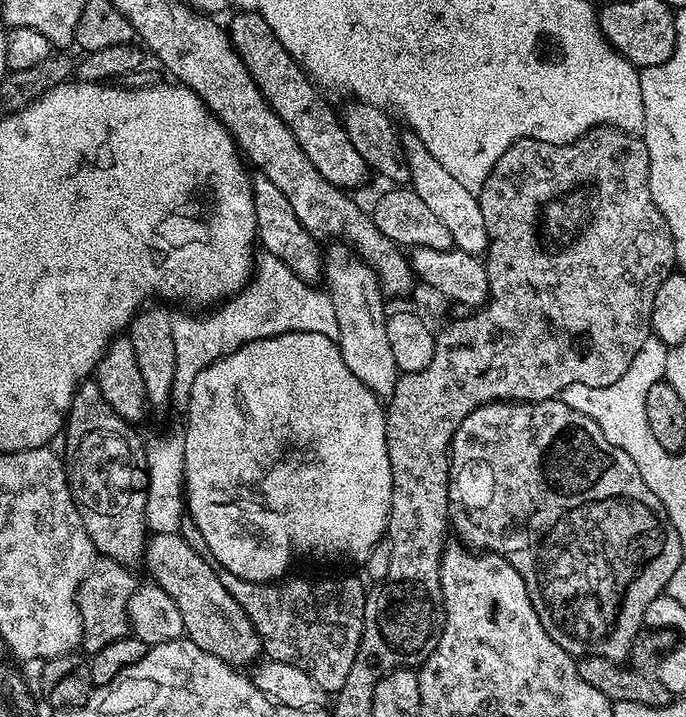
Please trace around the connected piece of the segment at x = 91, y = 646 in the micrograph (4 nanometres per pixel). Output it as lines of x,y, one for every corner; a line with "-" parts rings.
100,558
82,578
76,591
76,605
80,608
80,648
85,653
94,654
110,642
118,642
129,635
128,602
138,583
132,572
133,569
125,564

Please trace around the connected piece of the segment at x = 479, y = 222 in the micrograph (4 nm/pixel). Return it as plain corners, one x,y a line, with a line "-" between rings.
404,130
399,135
404,151
404,160
408,164
408,177
412,191
418,194
418,198
422,198
422,202
426,202
428,209
445,224
446,230
450,230
450,238
455,247
460,248
466,254
474,254
475,256
487,253
486,221
482,218
477,193
466,190
466,186
460,185
435,160
434,154
430,154
430,150
426,150
422,138
418,138
416,132

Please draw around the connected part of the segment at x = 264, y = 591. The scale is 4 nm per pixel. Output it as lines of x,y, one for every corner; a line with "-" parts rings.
220,572
220,581
226,590
238,602
260,635
260,647
263,655
269,660
286,662
290,666
298,666
306,670
314,682
326,694
335,694
342,690
346,683
346,674
350,674
350,666
354,666
354,658
358,654
358,646
364,629
364,597
366,584
356,576
340,576
337,580
320,580
311,584
308,580
281,579
279,582
255,584
249,580
238,578
229,572

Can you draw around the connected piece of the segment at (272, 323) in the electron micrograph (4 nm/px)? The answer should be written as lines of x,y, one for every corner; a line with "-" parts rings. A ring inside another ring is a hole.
264,252
257,255
252,269
252,278
240,291
227,300
209,307
201,316
179,316
172,322
174,330
174,380
172,400
187,405
194,378
206,366
218,362
226,354
234,354
244,344
262,338
270,338
287,332
309,332
326,334
336,339
338,318
334,318
334,306
327,291
298,279
286,266
278,262
274,254

